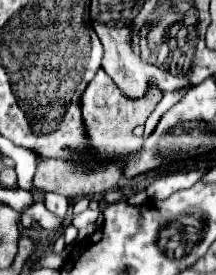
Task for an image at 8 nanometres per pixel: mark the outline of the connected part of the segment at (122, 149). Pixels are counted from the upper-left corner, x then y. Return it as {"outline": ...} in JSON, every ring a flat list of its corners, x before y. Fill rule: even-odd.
{"outline":[[100,69,96,77,88,83,82,95,82,121,84,121,84,137,90,143,90,155,82,161,66,161,66,159,42,159,38,161,36,175,32,179,32,199,44,201,46,193,58,193,64,197,80,197,80,195,102,195,114,189,123,175,124,162,118,163,119,157,135,154,142,146,142,140,133,135,132,130,146,123,154,107,160,103,162,91,156,83,148,85,148,91,140,99,128,99,116,83]]}

